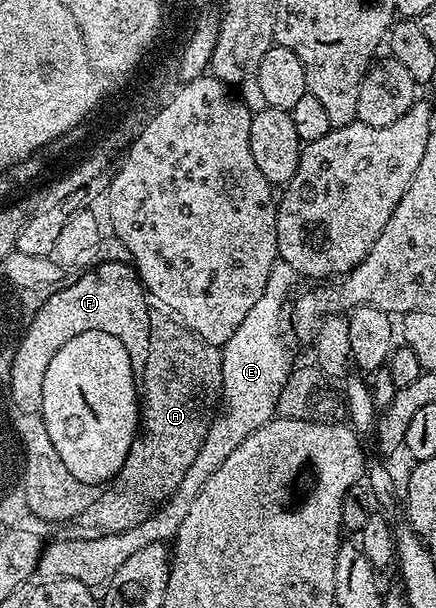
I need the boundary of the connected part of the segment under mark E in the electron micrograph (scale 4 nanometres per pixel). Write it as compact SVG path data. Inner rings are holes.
M278 259L271 267L271 275L267 275L267 287L263 287L263 295L259 295L251 315L247 315L247 319L239 323L235 335L231 335L231 339L227 339L221 349L222 389L219 412L210 423L195 461L174 493L150 518L126 532L89 540L63 537L60 538L61 541L55 541L50 546L48 544L42 550L38 565L38 574L44 580L77 579L89 588L99 587L106 584L136 551L141 551L151 543L167 543L176 538L179 527L191 511L191 506L207 479L219 467L223 467L223 463L227 463L227 455L231 455L231 451L235 451L235 447L239 447L239 443L243 443L247 435L273 420L276 414L279 393L287 383L295 361L289 354L288 343L285 342L285 325L287 329L287 310L290 308L297 281L299 282L299 274L287 262Z

